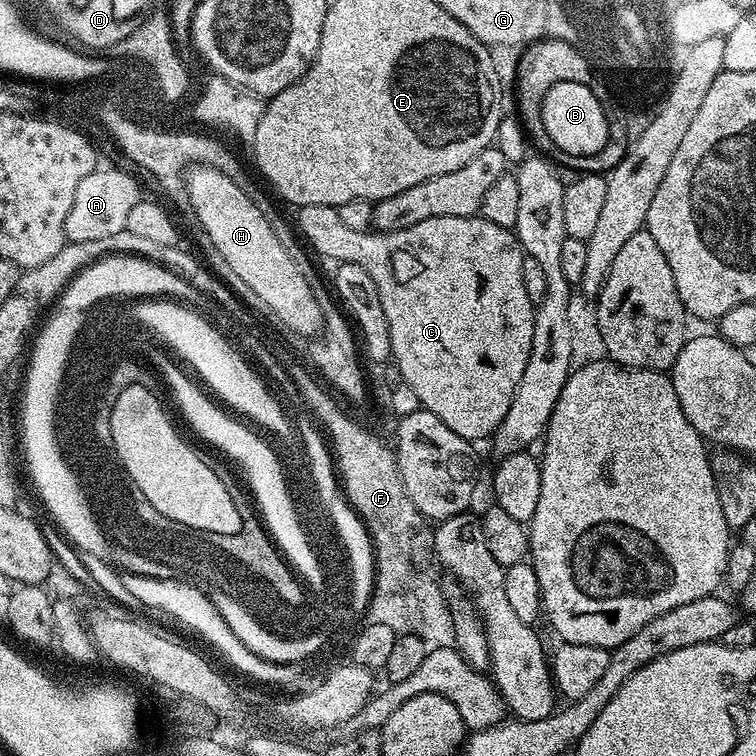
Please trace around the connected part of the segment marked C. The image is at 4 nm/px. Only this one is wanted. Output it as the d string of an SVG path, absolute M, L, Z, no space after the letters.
M301 204L298 212L299 235L313 253L316 251L331 262L362 266L374 278L390 326L392 360L400 367L399 379L418 394L421 409L442 418L454 434L469 442L487 441L506 418L506 410L510 410L522 370L530 362L530 342L534 342L536 313L522 283L525 254L515 231L477 214L466 218L426 218L418 226L393 232L359 232L349 230L330 206Z

